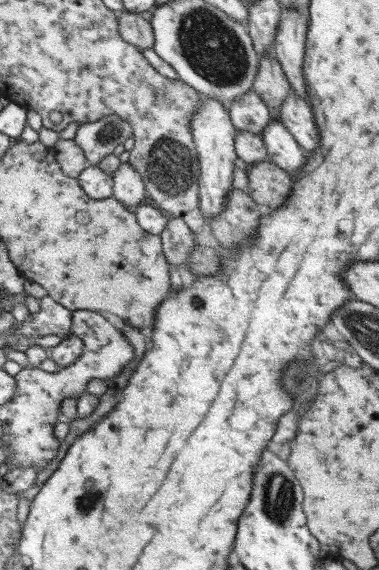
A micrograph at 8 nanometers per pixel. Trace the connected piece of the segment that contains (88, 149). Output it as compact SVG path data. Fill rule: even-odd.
M109 115L99 121L79 124L72 139L81 148L87 166L96 166L101 158L111 154L113 148L125 142L131 134L132 128L128 122Z

